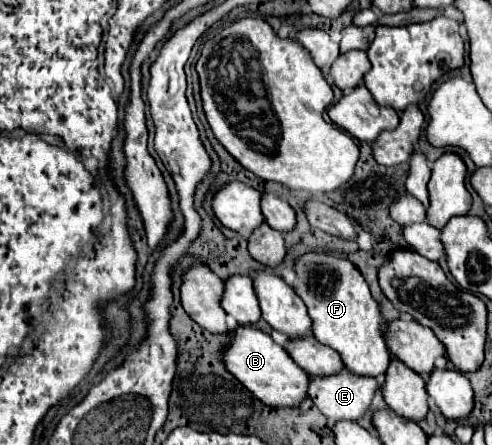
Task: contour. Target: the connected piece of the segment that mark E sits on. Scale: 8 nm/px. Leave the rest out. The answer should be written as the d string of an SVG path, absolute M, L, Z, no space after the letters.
M344 369L338 375L312 377L308 395L330 421L358 421L370 413L376 389L374 377L360 377Z

